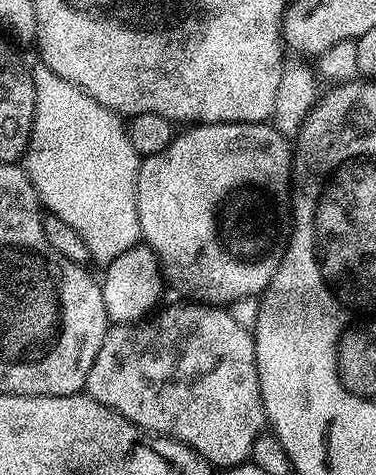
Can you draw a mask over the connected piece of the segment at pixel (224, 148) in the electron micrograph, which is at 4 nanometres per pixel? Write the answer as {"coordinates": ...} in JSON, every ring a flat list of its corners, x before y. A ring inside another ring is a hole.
{"coordinates":[[268,122,263,123,199,123,189,125,184,128,182,133,174,134,171,145,167,145,167,149,163,149,161,153,154,155,146,155,141,159,141,167,137,171,137,212,139,213,139,229,141,230,141,239,144,246,150,247,157,254,157,261,161,264,164,278,173,287,178,287,182,291,182,296,188,297,193,301,200,301,210,305,231,305,239,297,251,297,252,295,260,296,267,288,269,283,275,277,275,273,281,264,281,258,285,256,285,248,289,242,289,232,291,230,291,180,293,177,293,156,290,140,284,139]]}

